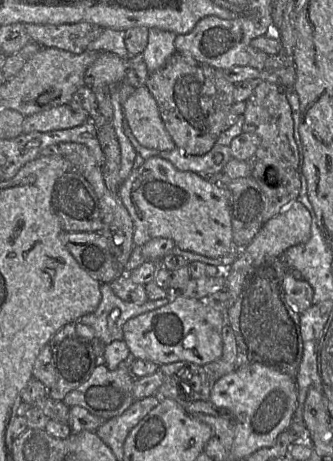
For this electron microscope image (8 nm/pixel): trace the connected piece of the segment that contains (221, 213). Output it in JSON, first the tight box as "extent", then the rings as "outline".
{"extent":[118,156,235,258],"outline":[[[154,156],[133,169],[122,182],[118,194],[134,225],[134,247],[155,238],[174,241],[177,248],[209,258],[219,258],[235,250],[231,220],[231,194],[224,186],[193,172],[177,170],[173,164]]]}

